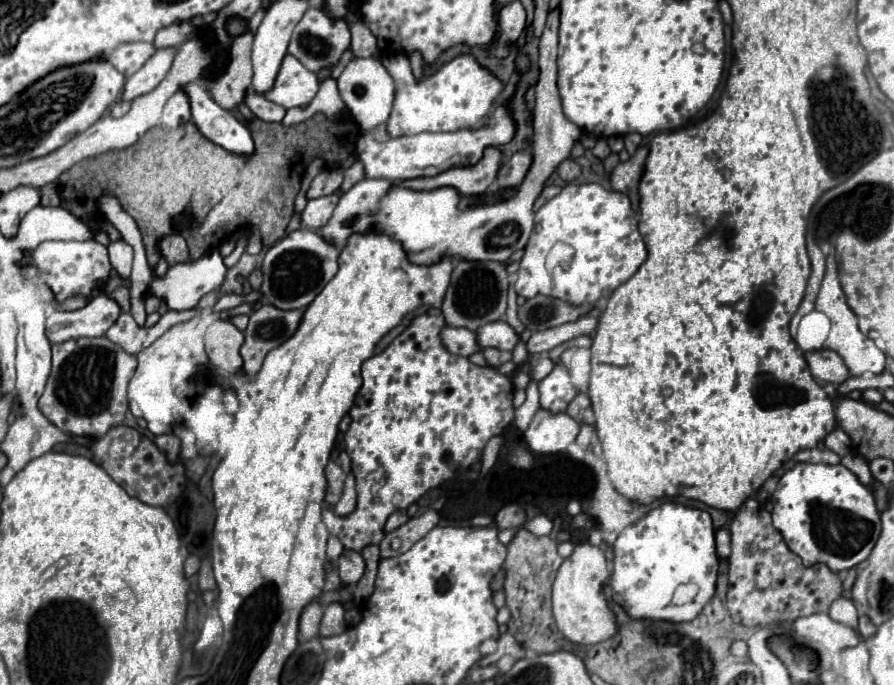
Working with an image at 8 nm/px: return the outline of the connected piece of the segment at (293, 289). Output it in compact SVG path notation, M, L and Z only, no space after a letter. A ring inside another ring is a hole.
M314 229L292 231L266 251L262 263L264 283L260 291L266 295L266 301L278 309L304 309L314 301L314 297L322 291L322 287L336 275L338 253L340 247L336 247L332 241L326 241Z

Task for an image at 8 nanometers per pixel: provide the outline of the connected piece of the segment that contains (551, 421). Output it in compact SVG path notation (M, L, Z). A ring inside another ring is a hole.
M538 409L524 439L534 453L560 453L576 439L578 429L580 425L570 415L548 415L548 411Z

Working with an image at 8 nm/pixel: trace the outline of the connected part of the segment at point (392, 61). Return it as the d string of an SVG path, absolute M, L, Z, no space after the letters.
M404 53L384 57L384 67L396 83L396 99L388 117L390 137L416 135L424 131L460 131L478 125L492 109L494 99L502 91L502 83L482 69L472 55L460 55L448 65L438 69L432 77L424 77L420 83L414 81L410 61Z

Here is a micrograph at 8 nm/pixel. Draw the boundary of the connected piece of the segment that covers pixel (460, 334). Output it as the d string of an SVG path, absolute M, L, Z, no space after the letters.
M446 327L442 331L442 341L444 341L446 349L454 355L470 357L470 355L482 351L480 343L476 343L476 333L464 331L464 327Z

